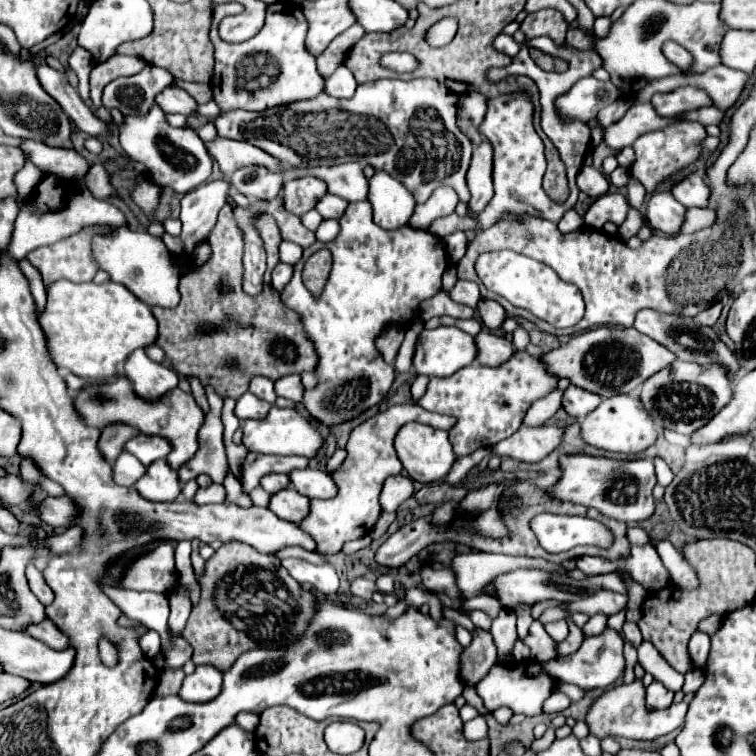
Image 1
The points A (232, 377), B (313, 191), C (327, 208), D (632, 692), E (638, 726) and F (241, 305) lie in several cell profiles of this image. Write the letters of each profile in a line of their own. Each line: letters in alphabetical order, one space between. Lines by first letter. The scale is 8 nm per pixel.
A F
B
C
D E

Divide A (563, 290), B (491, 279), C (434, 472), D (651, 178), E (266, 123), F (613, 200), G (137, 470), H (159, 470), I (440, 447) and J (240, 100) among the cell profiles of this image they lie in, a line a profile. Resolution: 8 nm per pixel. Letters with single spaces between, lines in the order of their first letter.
A B
C I
D
E
F
G
H
J

